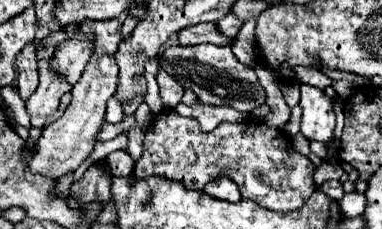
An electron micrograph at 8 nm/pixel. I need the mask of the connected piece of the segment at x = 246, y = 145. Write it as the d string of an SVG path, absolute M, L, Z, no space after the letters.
M163 109L149 125L143 155L133 173L135 177L163 175L179 179L187 189L203 189L213 179L229 177L245 191L241 193L243 199L257 201L273 211L299 209L317 189L313 181L315 165L293 149L291 139L281 129L271 129L265 121L241 121L221 123L217 129L205 133L195 119L181 117L173 109Z

